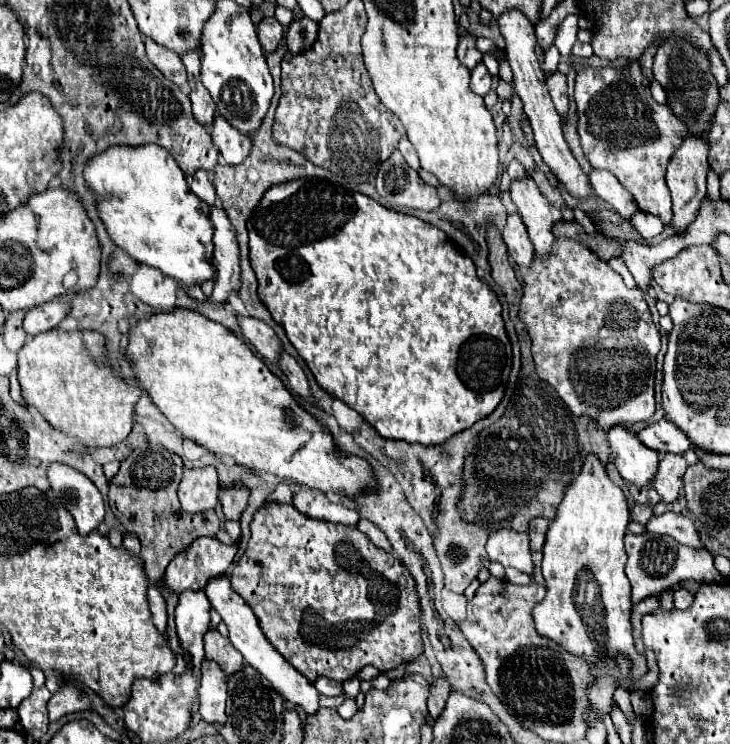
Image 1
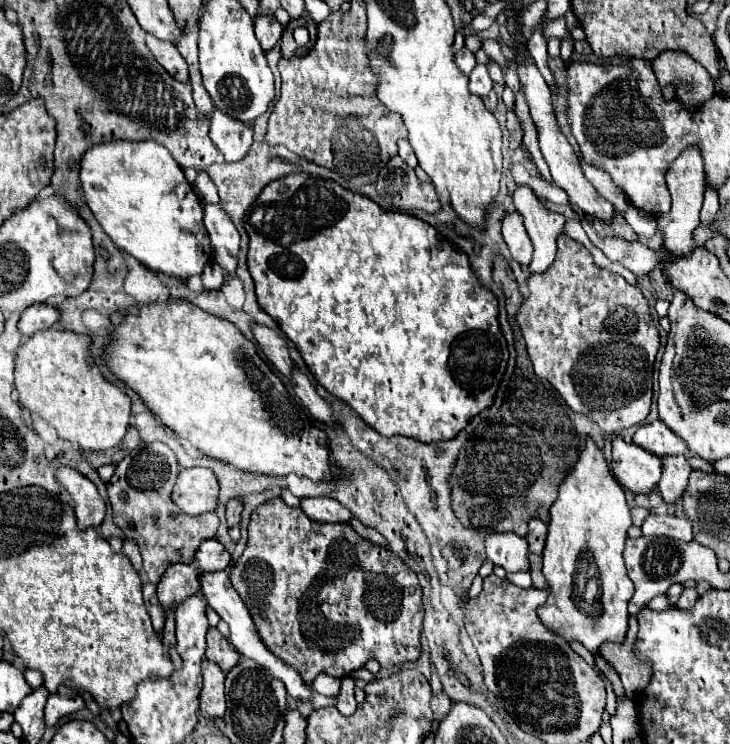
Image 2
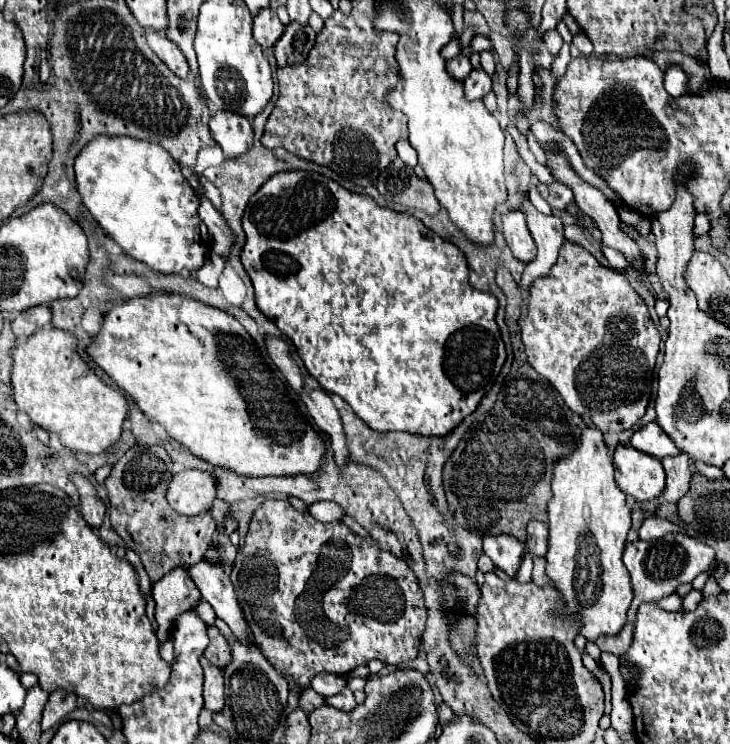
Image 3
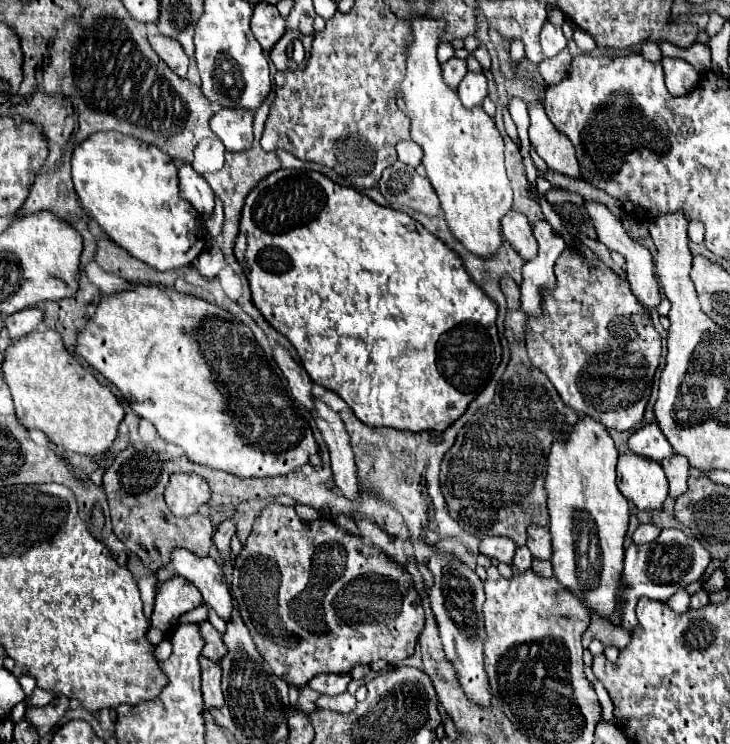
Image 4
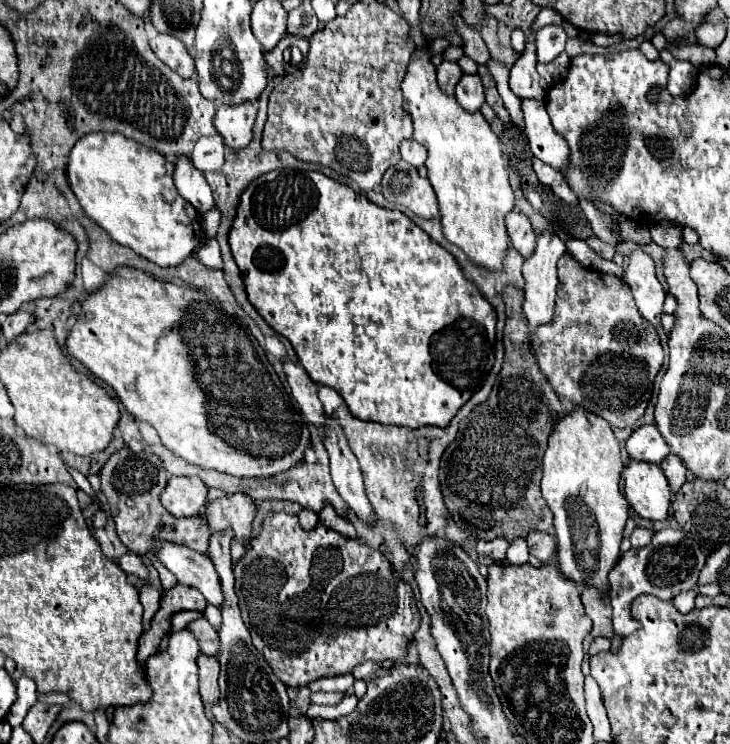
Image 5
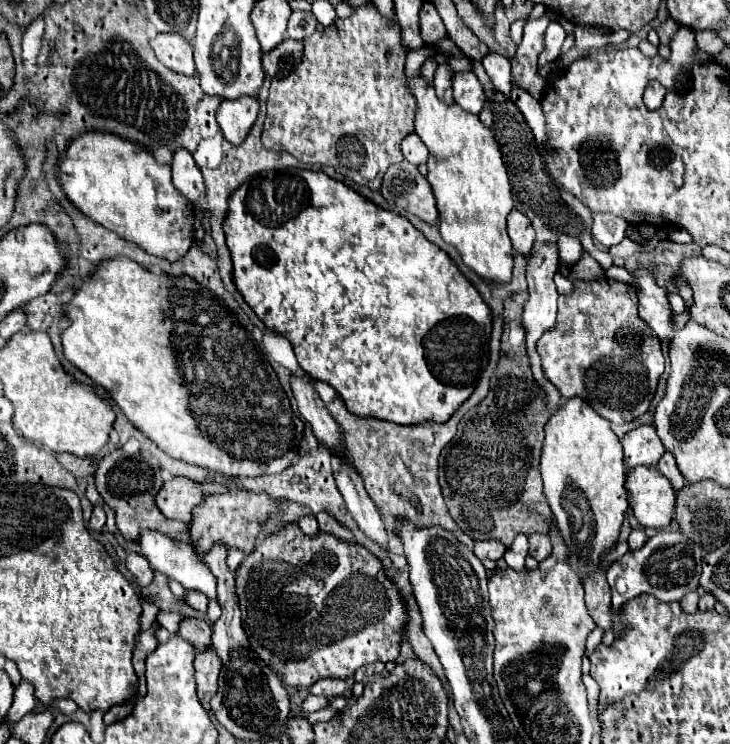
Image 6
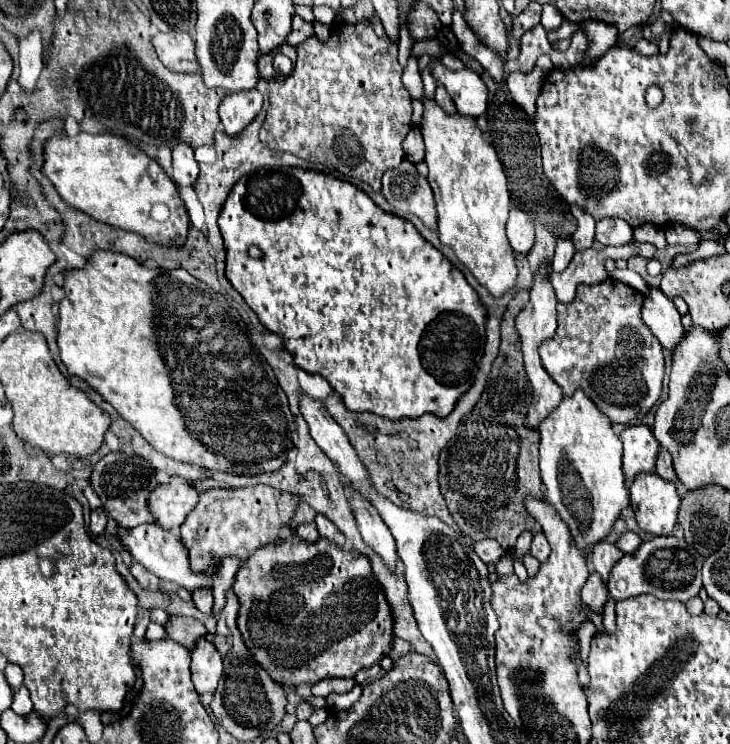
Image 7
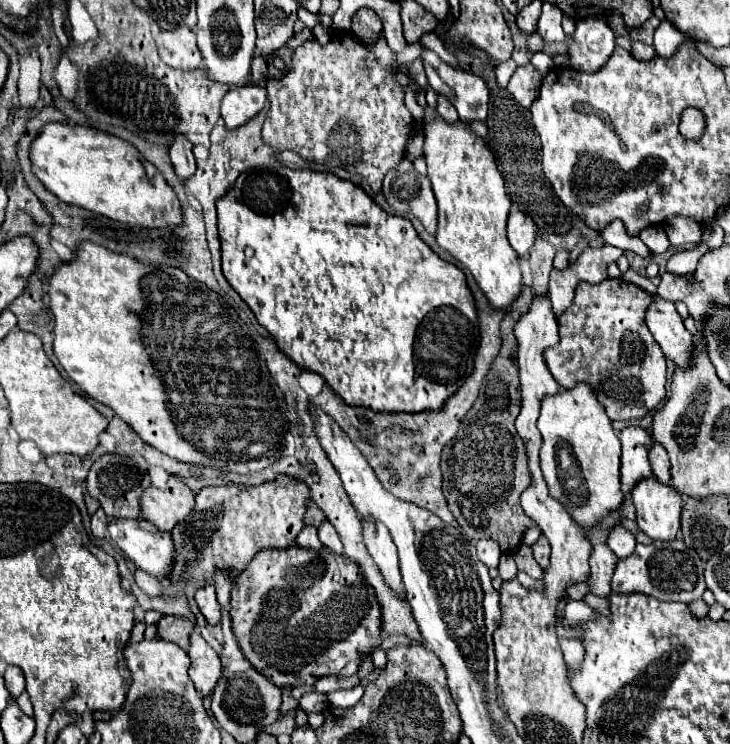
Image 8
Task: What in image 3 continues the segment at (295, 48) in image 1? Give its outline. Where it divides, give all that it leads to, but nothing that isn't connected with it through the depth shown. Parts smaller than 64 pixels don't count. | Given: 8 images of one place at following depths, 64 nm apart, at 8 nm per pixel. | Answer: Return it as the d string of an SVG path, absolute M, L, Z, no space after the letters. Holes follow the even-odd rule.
M290 22L290 24L286 26L282 38L276 42L276 46L274 46L274 56L276 56L276 64L278 64L278 68L284 68L284 66L288 64L288 58L290 58L292 52L294 52L294 48L292 48L292 40L294 40L294 34L296 34L298 30L304 30L304 28L298 26L298 24L292 24L292 22Z

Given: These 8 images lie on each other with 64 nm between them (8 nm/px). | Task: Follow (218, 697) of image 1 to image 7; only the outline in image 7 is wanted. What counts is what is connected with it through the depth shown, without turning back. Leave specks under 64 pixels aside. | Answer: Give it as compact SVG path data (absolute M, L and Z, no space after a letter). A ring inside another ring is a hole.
M206 638L196 640L192 650L192 682L198 694L214 692L222 676L222 656Z

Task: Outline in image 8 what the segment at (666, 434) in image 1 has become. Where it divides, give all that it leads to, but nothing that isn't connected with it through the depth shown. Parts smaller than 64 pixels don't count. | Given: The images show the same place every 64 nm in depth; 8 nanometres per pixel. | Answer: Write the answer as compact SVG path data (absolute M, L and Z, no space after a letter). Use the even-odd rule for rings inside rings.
M626 426L618 432L618 438L622 442L622 470L620 470L620 482L622 482L622 494L624 502L630 496L632 488L652 476L650 462L648 462L648 450L652 446L650 434L640 426Z

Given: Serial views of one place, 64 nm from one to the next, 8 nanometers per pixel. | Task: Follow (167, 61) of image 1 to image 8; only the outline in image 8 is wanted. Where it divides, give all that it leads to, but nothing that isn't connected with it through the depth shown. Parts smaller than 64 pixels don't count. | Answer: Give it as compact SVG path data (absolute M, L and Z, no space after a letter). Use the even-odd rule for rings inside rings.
M176 28L176 30L160 30L156 34L156 46L160 58L172 68L194 70L202 66L202 56L196 46L196 34L190 28Z

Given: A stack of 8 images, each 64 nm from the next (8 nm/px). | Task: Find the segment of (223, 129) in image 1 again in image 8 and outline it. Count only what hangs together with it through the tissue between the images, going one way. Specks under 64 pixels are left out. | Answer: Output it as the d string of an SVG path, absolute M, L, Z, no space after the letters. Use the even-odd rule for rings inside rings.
M256 84L230 88L222 100L220 114L226 128L238 128L240 124L246 124L250 118L254 118L264 108L264 104L266 88L260 88Z

